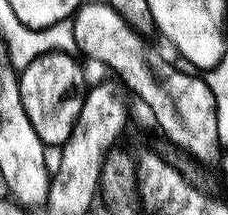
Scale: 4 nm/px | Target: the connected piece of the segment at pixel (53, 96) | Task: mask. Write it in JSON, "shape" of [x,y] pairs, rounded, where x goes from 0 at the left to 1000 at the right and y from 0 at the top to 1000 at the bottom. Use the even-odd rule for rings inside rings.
{"shape":[[[211,247],[149,270],[140,293],[123,293],[79,340],[88,460],[105,479],[123,572],[140,572],[158,628],[175,628],[184,670],[206,684],[285,674],[316,628],[316,591],[333,591],[364,437],[386,409],[355,293],[325,247]]]}

